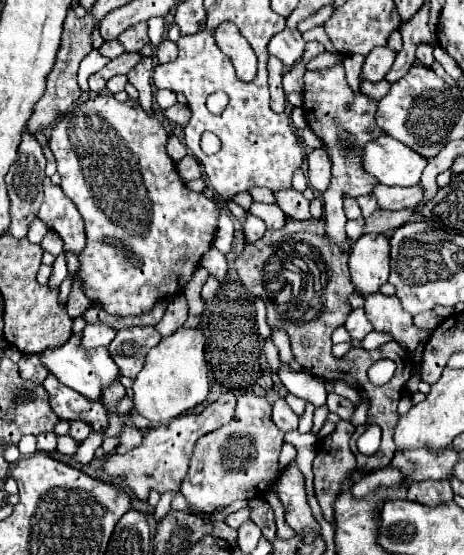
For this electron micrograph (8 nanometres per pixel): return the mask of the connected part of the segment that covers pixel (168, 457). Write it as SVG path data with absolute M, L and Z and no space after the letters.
M228 390L220 394L216 402L208 404L200 414L194 414L194 412L180 414L168 424L150 428L148 434L144 436L144 442L138 448L130 450L128 454L110 454L104 464L104 470L112 478L120 478L122 486L142 502L148 498L150 490L158 490L160 494L168 490L178 490L190 468L190 458L196 442L202 436L226 426L232 420L234 410L236 410L236 394Z

